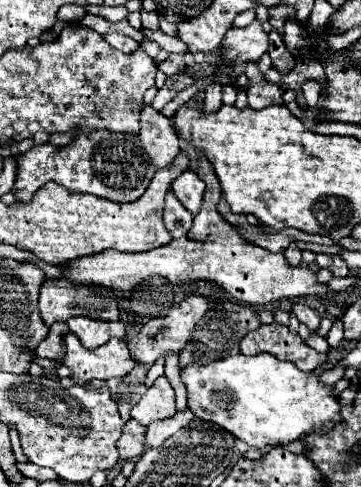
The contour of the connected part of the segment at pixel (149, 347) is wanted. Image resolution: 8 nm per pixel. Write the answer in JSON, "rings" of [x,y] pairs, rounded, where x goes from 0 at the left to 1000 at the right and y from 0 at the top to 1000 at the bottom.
{"rings":[[[526,608],[526,612],[504,616],[493,628],[482,628],[465,649],[410,657],[393,669],[393,678],[355,702],[360,727],[371,731],[377,747],[393,747],[393,752],[416,756],[432,743],[432,735],[460,735],[471,723],[499,727],[504,710],[515,710],[515,702],[526,698],[526,686],[532,686],[537,669],[548,665],[548,657],[565,649],[571,637],[576,637],[571,612],[560,612],[560,608]]]}

